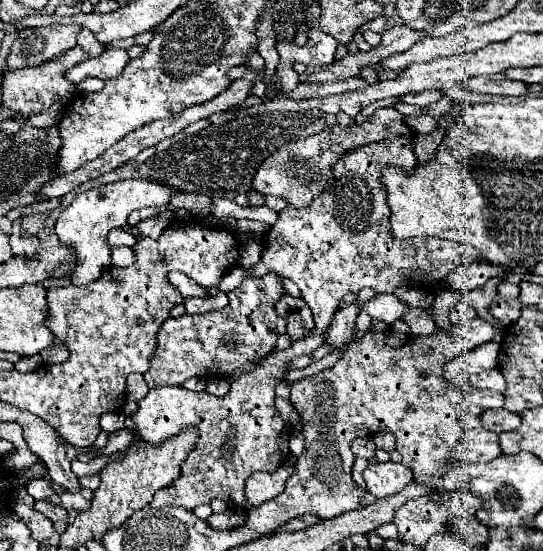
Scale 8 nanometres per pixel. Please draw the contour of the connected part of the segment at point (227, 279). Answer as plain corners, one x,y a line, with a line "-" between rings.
237,265
237,267
233,267
233,269
231,269
223,279
221,279
221,283
217,285
217,289
229,293
229,291
233,291
233,289
239,285
241,279
243,279
243,269

